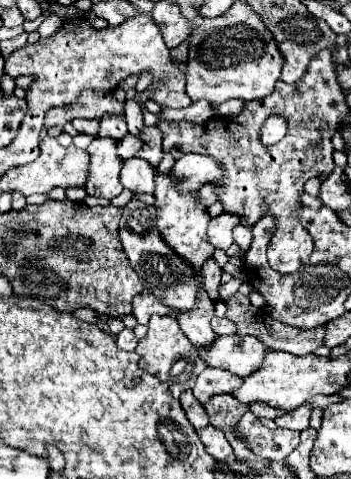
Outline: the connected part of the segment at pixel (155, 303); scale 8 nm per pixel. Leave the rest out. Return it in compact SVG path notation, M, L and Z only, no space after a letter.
M148 291L136 295L132 301L132 307L134 307L132 315L138 319L140 325L148 325L148 319L154 313L158 313L158 315L170 315L172 313L172 309L164 307L164 303L160 303L158 297L152 297L152 293L148 293Z

